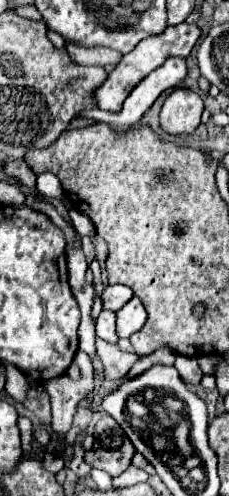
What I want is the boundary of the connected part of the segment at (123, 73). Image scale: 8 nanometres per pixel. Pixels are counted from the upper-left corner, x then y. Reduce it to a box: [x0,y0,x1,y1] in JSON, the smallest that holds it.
[93,24,201,112]

